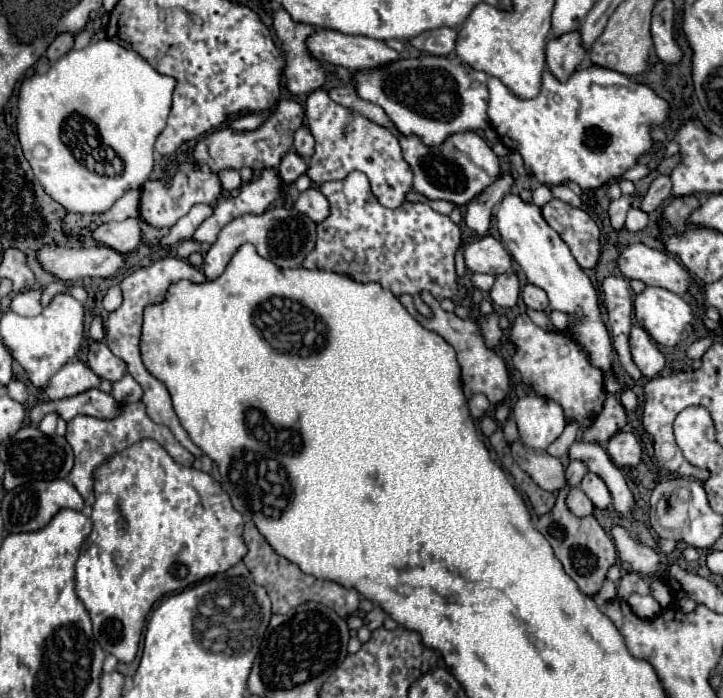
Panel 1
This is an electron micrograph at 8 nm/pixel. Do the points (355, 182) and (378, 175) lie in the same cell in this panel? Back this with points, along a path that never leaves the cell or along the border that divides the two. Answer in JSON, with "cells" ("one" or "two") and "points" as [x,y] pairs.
{"cells":"two","points":[[328,182],[344,180],[351,172],[358,170],[367,175],[371,183],[371,190],[381,204]]}

